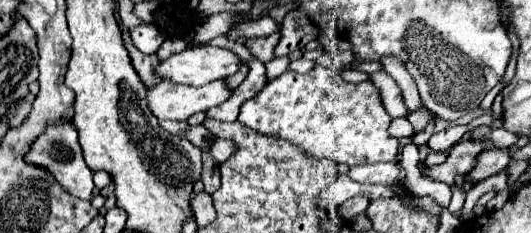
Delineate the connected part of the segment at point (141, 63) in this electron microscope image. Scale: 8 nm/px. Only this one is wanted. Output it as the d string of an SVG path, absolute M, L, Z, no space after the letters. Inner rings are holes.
M124 30L122 32L122 38L124 38L124 44L126 44L126 48L128 48L128 54L130 54L130 58L132 58L132 66L136 68L136 72L138 72L138 76L142 78L142 82L150 88L150 86L154 86L154 84L158 84L160 80L154 76L154 66L158 64L158 56L156 54L142 54L140 50L136 50L134 46L132 46L132 42L130 42L130 36L128 36L128 30Z

